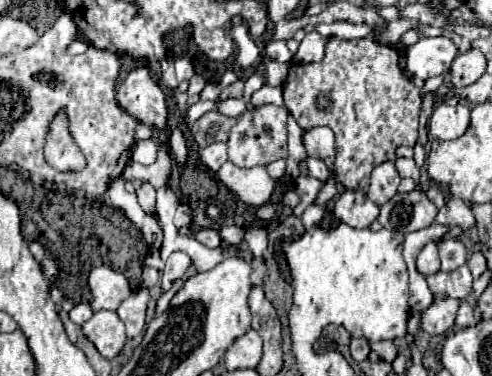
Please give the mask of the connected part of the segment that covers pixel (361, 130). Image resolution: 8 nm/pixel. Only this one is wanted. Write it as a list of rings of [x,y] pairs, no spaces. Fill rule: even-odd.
[[[370,32],[368,36],[356,38],[356,40],[342,40],[342,38],[330,36],[330,38],[326,38],[326,56],[324,56],[322,62],[316,62],[316,64],[292,64],[292,66],[290,66],[288,78],[286,78],[286,82],[284,82],[284,106],[294,114],[294,118],[298,120],[298,124],[300,124],[302,130],[310,130],[310,128],[314,128],[314,126],[318,126],[318,124],[330,126],[330,128],[334,130],[334,134],[336,134],[336,162],[334,162],[334,166],[336,166],[336,180],[338,180],[346,190],[366,190],[368,180],[370,180],[370,172],[372,172],[374,166],[378,166],[378,164],[382,164],[382,162],[388,162],[388,160],[394,162],[394,160],[396,160],[396,148],[398,148],[398,146],[404,144],[404,146],[410,146],[410,148],[412,148],[412,146],[416,144],[416,140],[418,140],[418,116],[420,116],[422,94],[420,94],[420,90],[418,90],[410,80],[406,80],[406,78],[402,76],[402,70],[400,70],[400,66],[398,66],[398,60],[400,60],[398,50],[376,42],[376,32]],[[320,96],[330,100],[330,106],[328,106],[328,108],[320,108],[320,106],[316,104],[316,100],[318,100]]]

